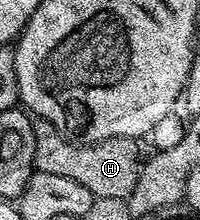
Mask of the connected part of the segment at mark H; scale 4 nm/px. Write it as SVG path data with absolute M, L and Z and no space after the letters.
M35 123L35 169L53 173L57 177L69 177L89 189L95 198L119 197L128 199L137 185L141 166L140 144L134 139L113 137L100 143L76 143L62 135L52 123Z

